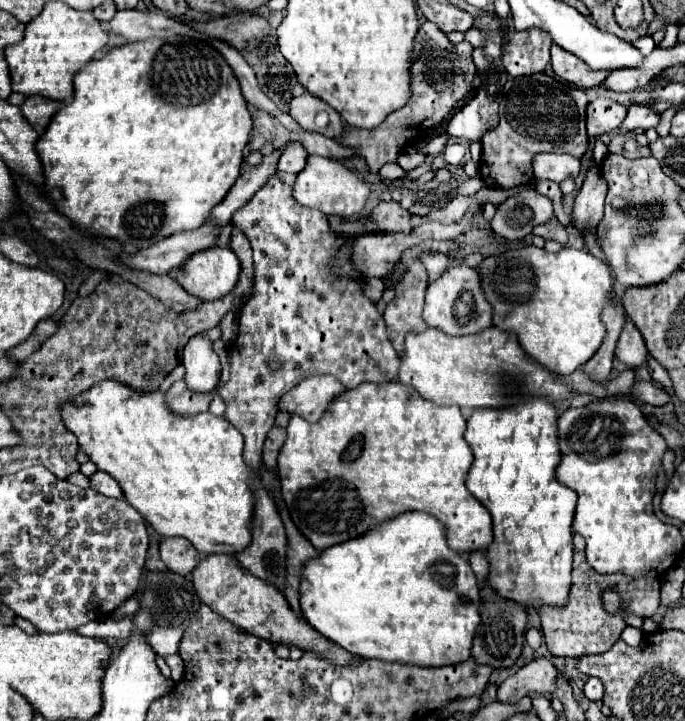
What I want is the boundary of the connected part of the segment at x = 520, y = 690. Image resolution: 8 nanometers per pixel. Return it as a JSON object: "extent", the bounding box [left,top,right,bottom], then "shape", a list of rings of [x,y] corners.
{"extent":[497,658,555,702],"shape":[[[539,658],[523,666],[517,674],[509,676],[497,690],[497,698],[501,702],[517,702],[523,696],[533,694],[545,694],[555,690],[555,666],[553,662]]]}

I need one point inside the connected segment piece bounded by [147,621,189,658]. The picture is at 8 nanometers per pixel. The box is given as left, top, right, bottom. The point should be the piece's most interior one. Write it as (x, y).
(165, 641)

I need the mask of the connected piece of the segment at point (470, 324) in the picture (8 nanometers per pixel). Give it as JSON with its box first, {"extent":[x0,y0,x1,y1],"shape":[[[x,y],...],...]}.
{"extent":[423,260,493,336],"shape":[[[457,260],[457,264],[451,266],[439,280],[431,282],[425,294],[423,318],[427,326],[435,326],[453,336],[475,334],[491,326],[493,308],[485,300],[483,286],[481,286],[481,274],[477,272],[477,268],[471,268],[463,260]]]}

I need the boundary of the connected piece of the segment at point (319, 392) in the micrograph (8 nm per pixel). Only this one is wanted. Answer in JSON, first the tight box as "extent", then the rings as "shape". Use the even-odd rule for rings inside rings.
{"extent":[279,376,347,422],"shape":[[[309,376],[281,398],[279,410],[299,414],[307,422],[317,422],[329,410],[329,404],[337,394],[345,390],[347,388],[337,380],[337,376]]]}

